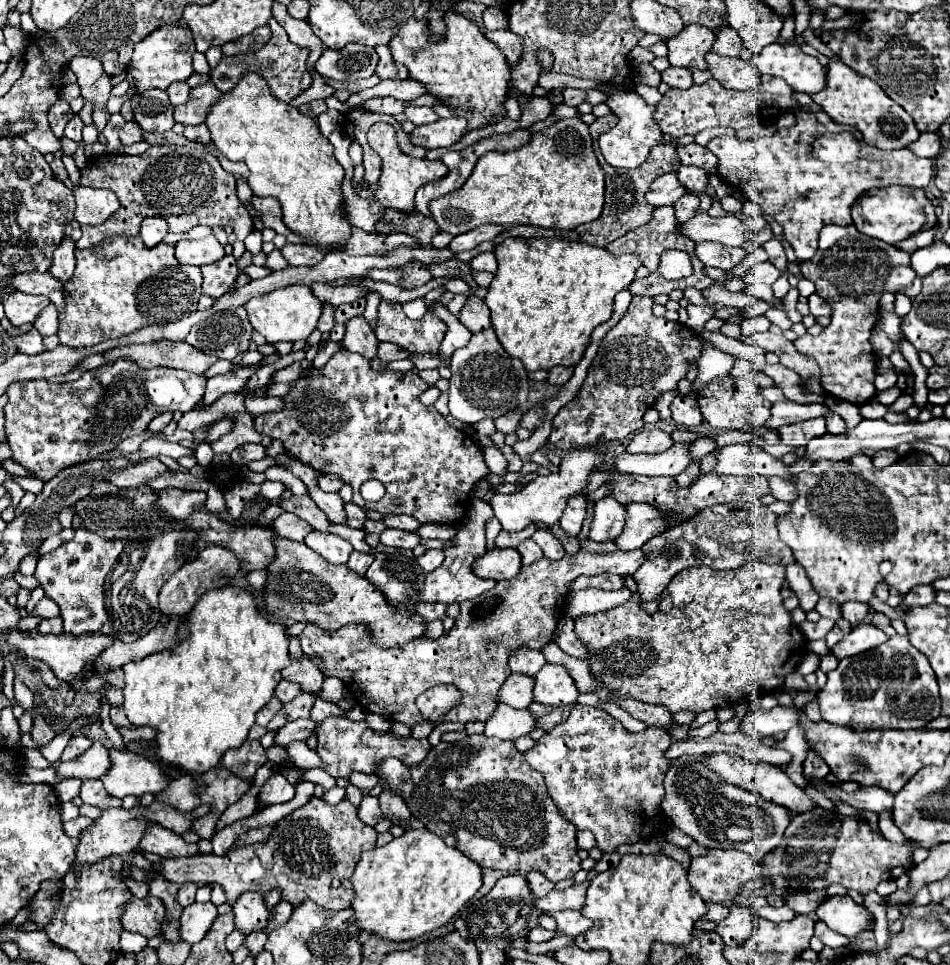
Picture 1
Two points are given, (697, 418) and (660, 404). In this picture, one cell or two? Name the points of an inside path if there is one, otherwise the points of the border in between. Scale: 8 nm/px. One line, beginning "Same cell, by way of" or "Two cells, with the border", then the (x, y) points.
Two cells, with the border (673, 422), (670, 406), (673, 402), (674, 396), (677, 395)

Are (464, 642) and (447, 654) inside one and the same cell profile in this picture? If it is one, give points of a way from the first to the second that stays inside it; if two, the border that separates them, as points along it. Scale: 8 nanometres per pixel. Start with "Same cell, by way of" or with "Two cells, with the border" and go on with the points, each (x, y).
Same cell, by way of (456, 654)

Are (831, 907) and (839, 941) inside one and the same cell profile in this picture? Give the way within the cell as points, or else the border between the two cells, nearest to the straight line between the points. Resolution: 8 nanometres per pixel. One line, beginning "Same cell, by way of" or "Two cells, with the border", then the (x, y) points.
Two cells, with the border (815, 919), (823, 921), (829, 929), (852, 940)

